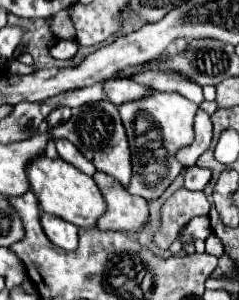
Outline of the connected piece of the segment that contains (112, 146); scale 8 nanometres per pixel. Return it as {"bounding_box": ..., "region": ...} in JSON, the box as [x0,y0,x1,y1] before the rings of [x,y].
{"bounding_box":[52,101,132,187],"region":[[[96,101],[96,103],[86,103],[78,109],[72,111],[70,121],[52,127],[52,137],[66,137],[70,139],[94,165],[98,171],[104,171],[118,179],[124,187],[130,183],[132,177],[132,167],[130,167],[130,149],[126,141],[124,127],[118,119],[114,119],[114,105],[110,101]]]}

